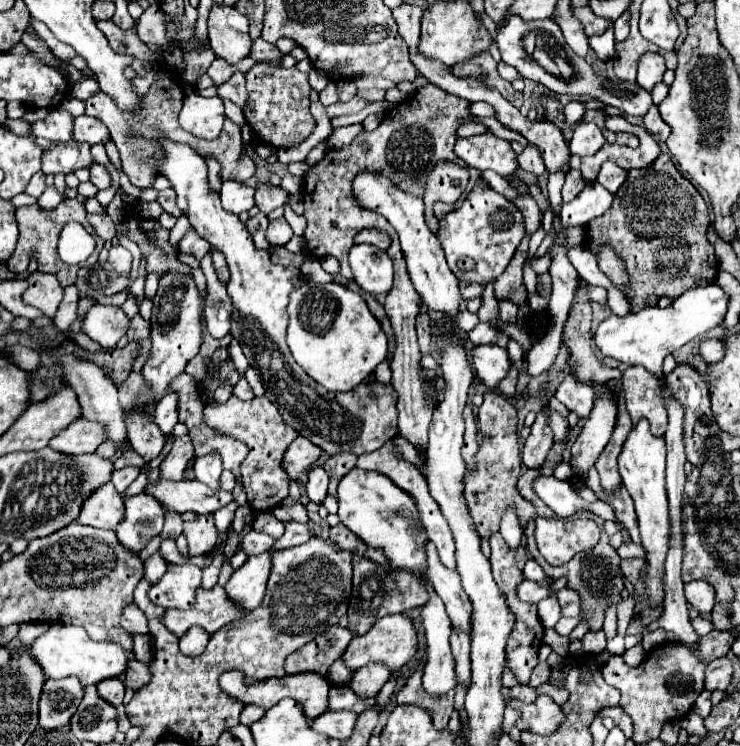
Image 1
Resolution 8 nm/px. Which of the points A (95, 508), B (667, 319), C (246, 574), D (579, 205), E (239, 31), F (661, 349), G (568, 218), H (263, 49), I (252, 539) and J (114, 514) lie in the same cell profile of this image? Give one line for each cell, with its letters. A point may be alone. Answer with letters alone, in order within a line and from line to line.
A J
B F
C
D G
E
H
I

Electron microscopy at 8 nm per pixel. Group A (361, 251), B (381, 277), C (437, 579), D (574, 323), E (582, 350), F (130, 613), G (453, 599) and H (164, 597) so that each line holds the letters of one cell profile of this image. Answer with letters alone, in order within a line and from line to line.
A B
C G
D E
F
H

